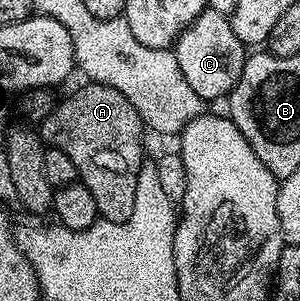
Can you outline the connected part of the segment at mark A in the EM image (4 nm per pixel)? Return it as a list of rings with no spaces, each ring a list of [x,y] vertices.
[[[85,83],[70,97],[62,96],[53,113],[39,122],[39,132],[46,146],[64,151],[71,163],[75,163],[81,184],[95,195],[98,214],[104,220],[123,223],[131,219],[135,211],[137,176],[143,160],[143,126],[135,107],[131,107],[115,87]]]

